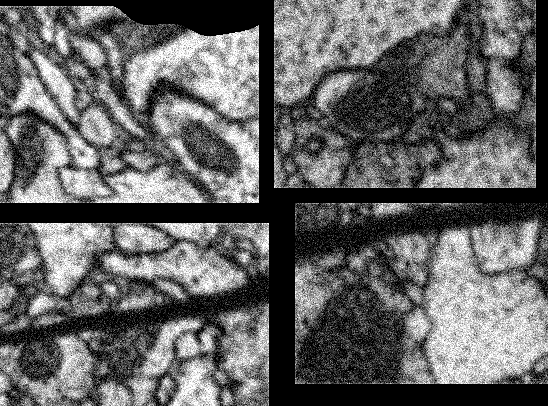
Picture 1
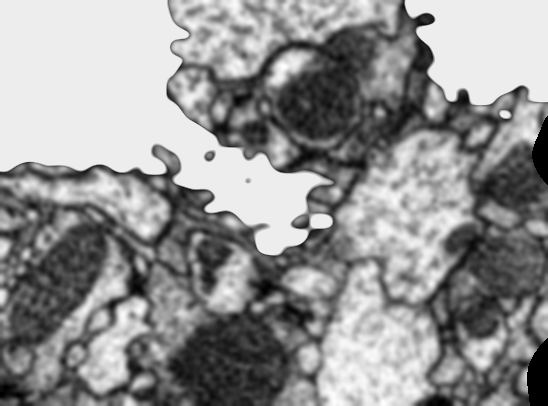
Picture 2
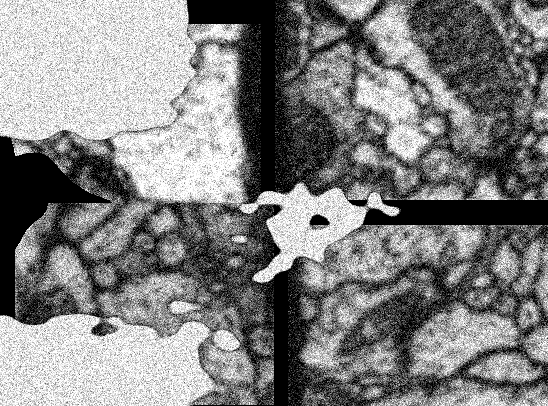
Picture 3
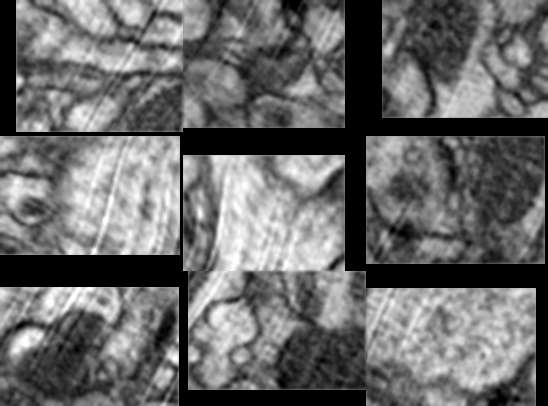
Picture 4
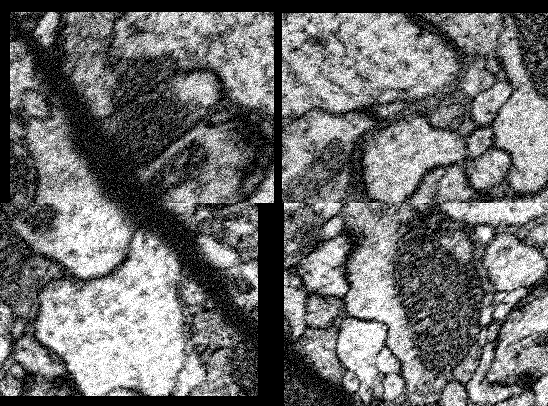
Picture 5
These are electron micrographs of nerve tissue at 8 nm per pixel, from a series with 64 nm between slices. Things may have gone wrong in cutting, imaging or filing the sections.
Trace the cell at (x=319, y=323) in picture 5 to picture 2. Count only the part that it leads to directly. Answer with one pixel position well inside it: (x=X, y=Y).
(x=171, y=251)

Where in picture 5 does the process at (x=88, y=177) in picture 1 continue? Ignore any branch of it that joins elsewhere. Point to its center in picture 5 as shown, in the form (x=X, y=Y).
(x=484, y=173)

